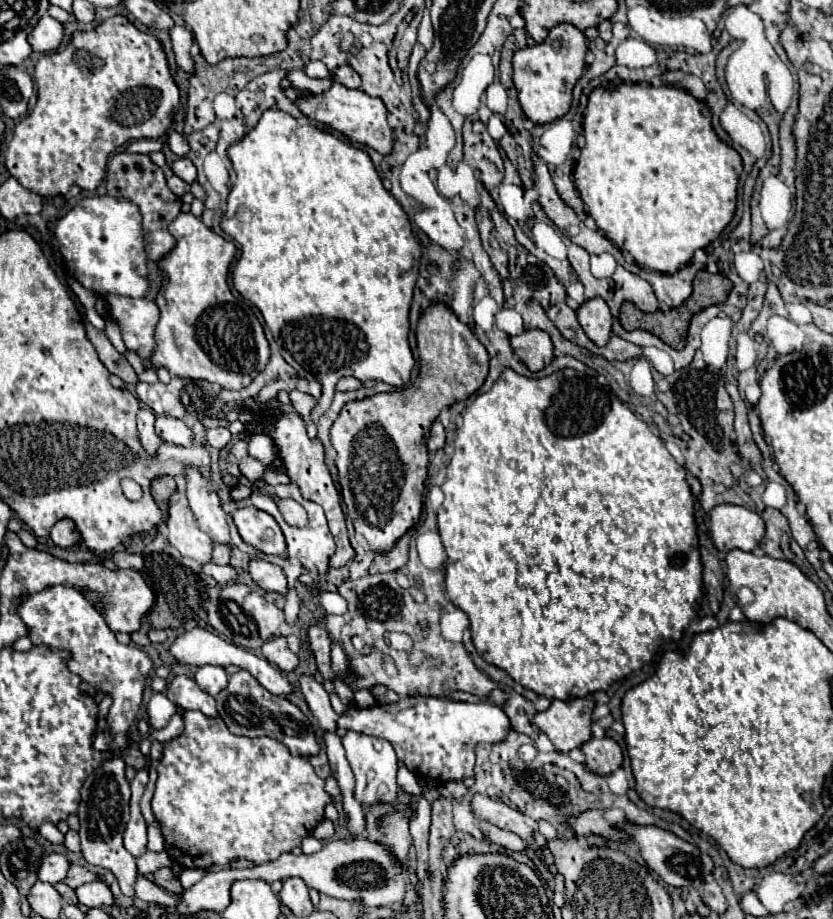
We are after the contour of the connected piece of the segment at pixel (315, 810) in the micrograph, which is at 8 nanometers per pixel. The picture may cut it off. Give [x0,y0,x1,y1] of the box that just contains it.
[151,711,331,869]

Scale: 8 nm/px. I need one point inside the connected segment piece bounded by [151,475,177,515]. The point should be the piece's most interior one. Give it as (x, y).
(162, 487)

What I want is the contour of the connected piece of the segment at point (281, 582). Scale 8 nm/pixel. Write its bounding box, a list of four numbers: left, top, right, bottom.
[249,559,287,595]

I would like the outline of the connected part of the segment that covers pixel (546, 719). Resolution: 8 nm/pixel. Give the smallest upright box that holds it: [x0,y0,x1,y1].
[531,697,593,753]

